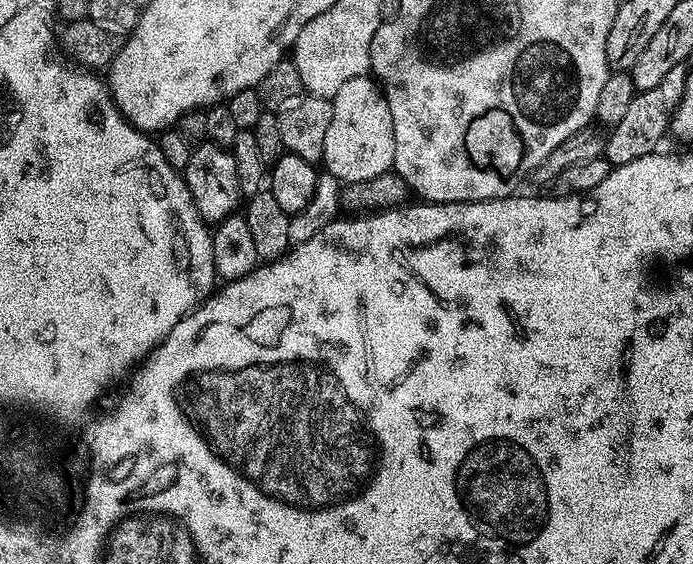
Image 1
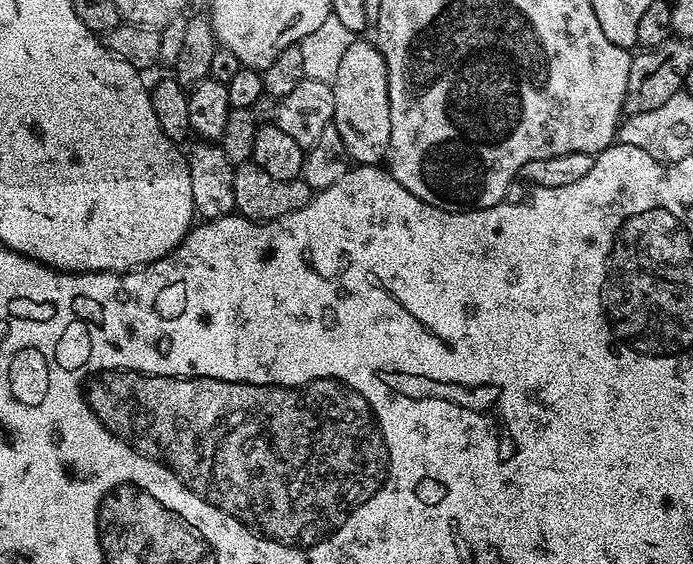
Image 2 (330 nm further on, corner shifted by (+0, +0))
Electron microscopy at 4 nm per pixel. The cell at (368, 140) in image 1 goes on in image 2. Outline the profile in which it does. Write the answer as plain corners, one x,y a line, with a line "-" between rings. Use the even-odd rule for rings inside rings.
364,38
353,39
350,50
346,50
346,55
342,57
342,62
338,66
338,74
333,78
331,85
334,90
334,123
338,134
342,134
342,146
346,146
349,161
356,164
380,164
387,157
390,146
390,94
388,93
388,79
386,78
386,62
375,43
368,41
367,44

